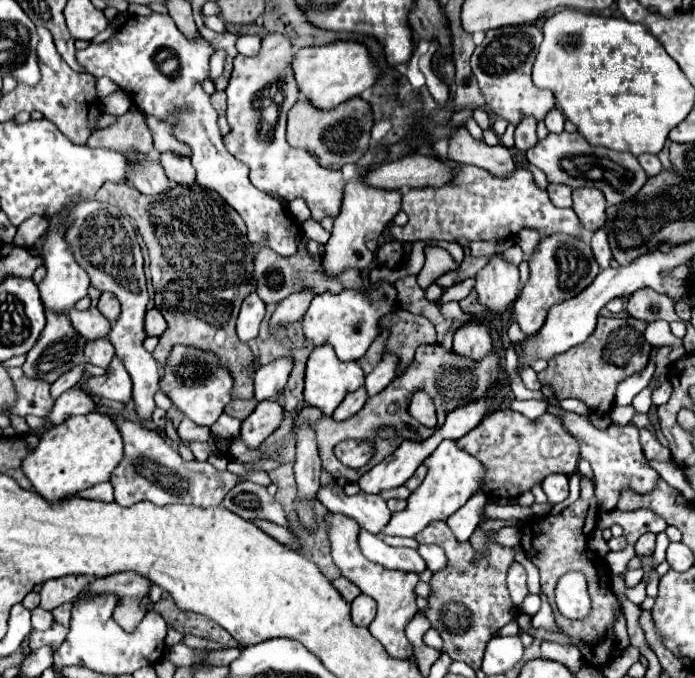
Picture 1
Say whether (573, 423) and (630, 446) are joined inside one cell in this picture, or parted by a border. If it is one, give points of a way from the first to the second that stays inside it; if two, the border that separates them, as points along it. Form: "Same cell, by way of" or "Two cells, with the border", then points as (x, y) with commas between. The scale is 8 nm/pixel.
Same cell, by way of (624, 449)

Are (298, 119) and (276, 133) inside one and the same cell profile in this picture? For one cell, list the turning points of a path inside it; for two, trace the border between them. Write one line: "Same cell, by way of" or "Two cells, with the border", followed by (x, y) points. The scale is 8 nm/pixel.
Two cells, with the border (300, 97), (287, 114), (286, 139), (288, 143), (292, 147), (308, 150), (308, 153), (315, 156), (320, 165), (324, 167), (333, 170), (342, 169)

